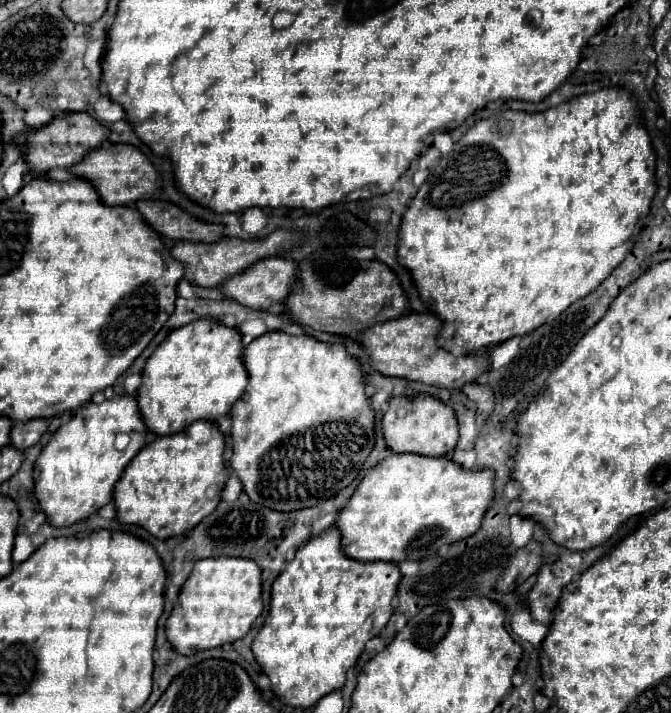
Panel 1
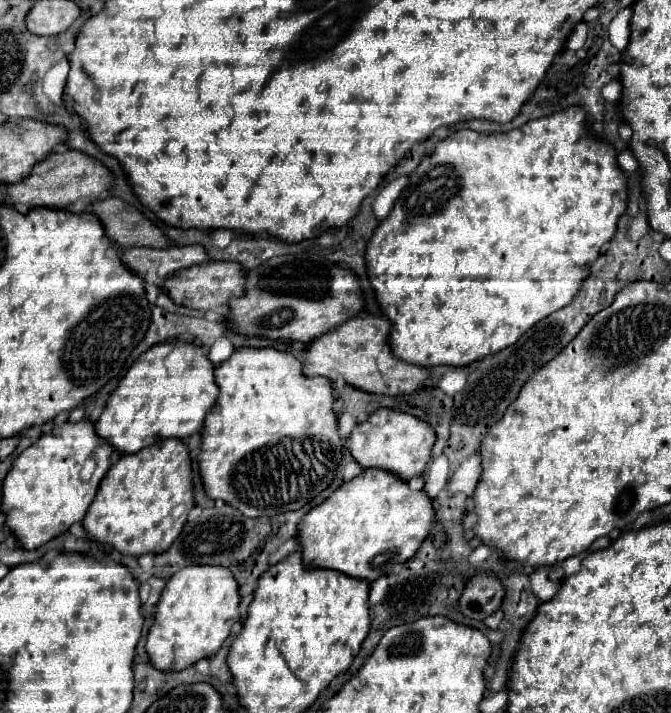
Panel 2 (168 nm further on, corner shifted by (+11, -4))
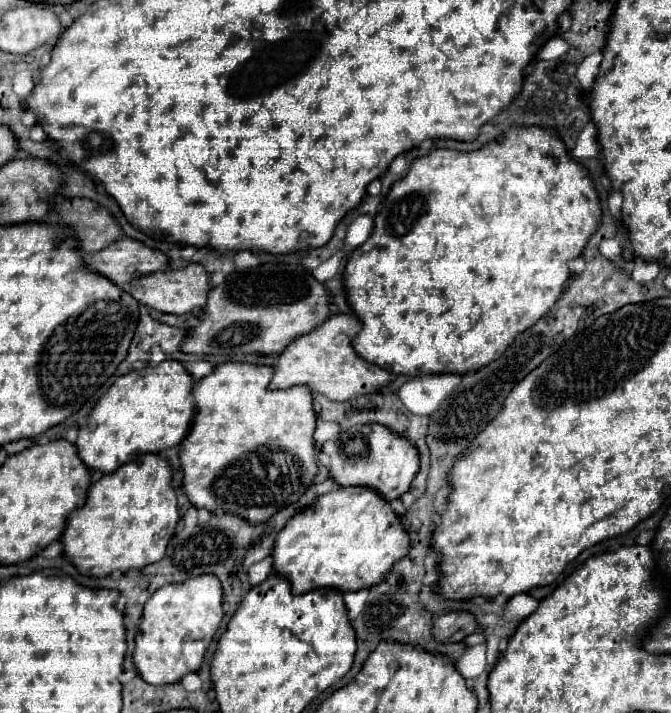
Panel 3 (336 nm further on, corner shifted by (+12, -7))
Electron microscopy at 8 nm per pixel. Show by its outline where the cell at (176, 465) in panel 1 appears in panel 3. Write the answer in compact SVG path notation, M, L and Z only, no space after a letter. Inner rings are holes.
M144 453L92 483L86 507L68 517L62 535L64 555L84 575L104 577L116 569L122 573L142 569L164 557L178 521L180 513L172 487L172 467L158 453Z

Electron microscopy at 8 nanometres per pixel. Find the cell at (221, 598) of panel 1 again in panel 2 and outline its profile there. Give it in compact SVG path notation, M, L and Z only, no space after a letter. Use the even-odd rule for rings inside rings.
M187 566L177 570L161 592L155 608L155 620L147 634L145 650L149 662L159 670L185 670L201 658L213 656L231 632L231 626L239 622L239 588L231 570L223 566Z

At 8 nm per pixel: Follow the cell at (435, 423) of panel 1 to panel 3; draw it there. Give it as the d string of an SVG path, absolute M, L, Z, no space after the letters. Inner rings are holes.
M362 425L358 433L344 431L338 443L322 445L322 451L330 455L330 473L342 487L362 485L380 491L388 501L404 495L420 469L420 455L416 445L398 433L392 433L384 425Z

